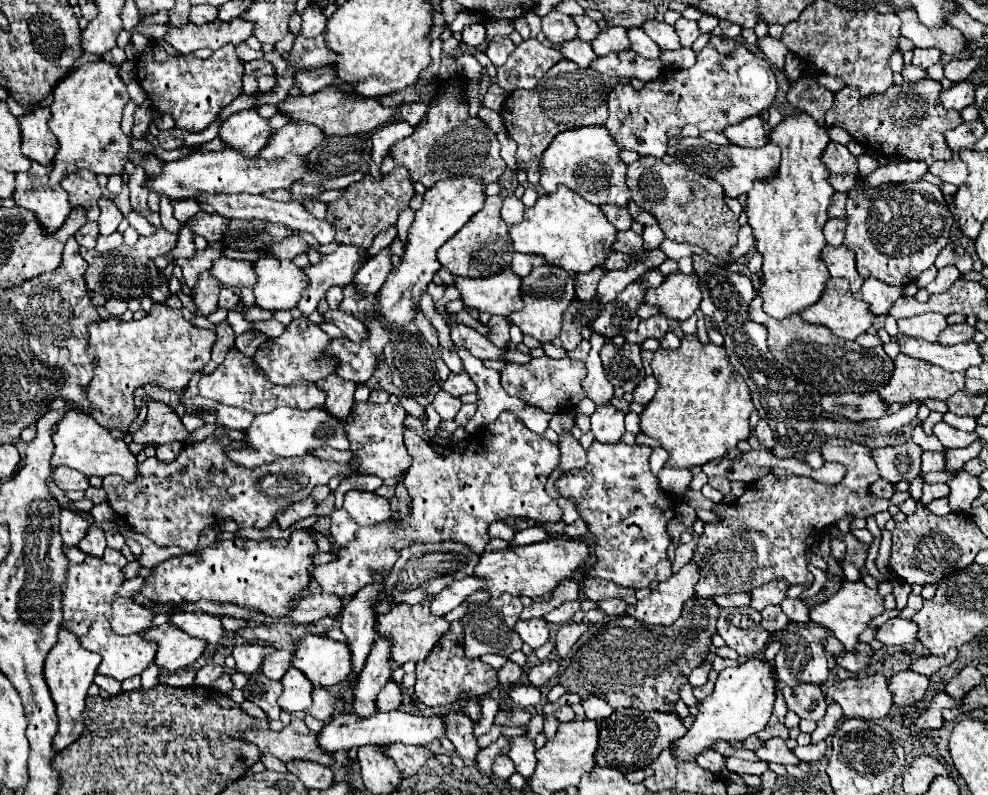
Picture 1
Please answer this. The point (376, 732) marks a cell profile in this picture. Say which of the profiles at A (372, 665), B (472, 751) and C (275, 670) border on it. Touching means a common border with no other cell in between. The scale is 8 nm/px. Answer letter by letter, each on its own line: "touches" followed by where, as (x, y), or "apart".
A: touches (363, 718)
B: touches (446, 724)
C: apart

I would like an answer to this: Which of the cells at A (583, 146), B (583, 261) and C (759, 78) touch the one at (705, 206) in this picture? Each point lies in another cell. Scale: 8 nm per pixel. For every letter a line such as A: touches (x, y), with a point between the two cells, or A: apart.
A: touches (626, 184)
B: apart
C: touches (651, 155)

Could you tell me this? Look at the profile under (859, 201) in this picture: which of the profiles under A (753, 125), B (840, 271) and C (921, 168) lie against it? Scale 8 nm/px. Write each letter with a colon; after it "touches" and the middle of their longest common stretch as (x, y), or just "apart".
A: apart
B: touches (854, 260)
C: touches (890, 182)

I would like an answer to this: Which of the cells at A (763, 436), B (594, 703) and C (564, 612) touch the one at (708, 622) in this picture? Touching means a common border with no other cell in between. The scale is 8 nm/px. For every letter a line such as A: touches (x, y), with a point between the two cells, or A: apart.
A: apart
B: touches (603, 699)
C: apart

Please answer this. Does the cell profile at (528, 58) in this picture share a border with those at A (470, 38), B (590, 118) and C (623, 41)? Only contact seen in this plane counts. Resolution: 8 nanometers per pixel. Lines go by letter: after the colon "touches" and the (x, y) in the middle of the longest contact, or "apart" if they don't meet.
A: apart
B: touches (538, 81)
C: apart

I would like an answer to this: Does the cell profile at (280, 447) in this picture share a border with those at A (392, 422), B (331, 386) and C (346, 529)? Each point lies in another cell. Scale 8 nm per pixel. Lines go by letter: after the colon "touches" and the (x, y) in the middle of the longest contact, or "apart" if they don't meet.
A: touches (348, 435)
B: touches (333, 415)
C: apart

